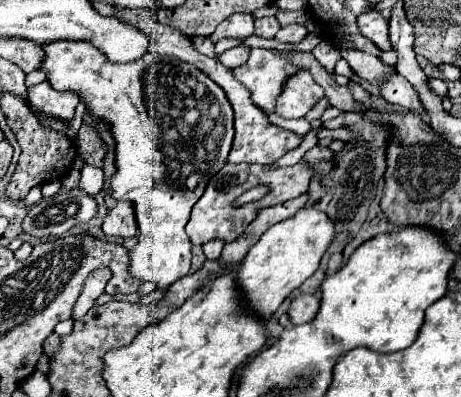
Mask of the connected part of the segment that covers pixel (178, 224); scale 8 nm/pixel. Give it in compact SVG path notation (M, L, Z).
M54 42L54 44L46 44L44 46L44 52L46 52L46 58L42 62L42 70L48 72L48 80L50 84L56 88L56 90L74 90L76 94L80 94L86 102L86 106L92 110L92 114L96 118L102 118L106 122L110 122L114 128L114 138L116 138L116 174L112 176L112 196L116 200L130 200L134 204L134 210L136 210L136 218L138 218L138 230L140 230L140 236L138 236L138 244L128 252L130 254L130 262L128 262L128 272L130 276L138 278L140 282L156 282L158 288L166 288L170 286L172 282L180 280L182 276L186 276L190 272L190 260L192 260L192 254L190 254L190 240L188 240L188 234L186 234L186 224L188 224L188 218L190 218L190 210L192 206L200 200L206 184L210 182L210 178L226 164L228 160L228 154L230 154L230 148L232 148L232 140L234 140L234 116L232 116L232 106L228 102L228 96L226 92L214 82L210 80L204 72L200 72L196 66L192 64L186 64L186 62L180 62L178 58L166 58L166 56L154 56L154 52L148 52L144 58L136 60L136 62L128 62L128 64L112 64L112 62L106 62L106 58L100 54L98 48L94 48L90 42Z

